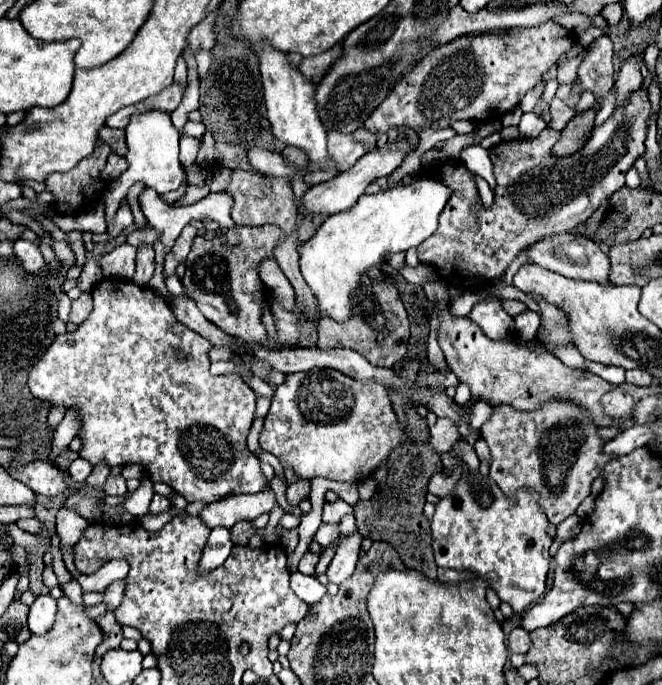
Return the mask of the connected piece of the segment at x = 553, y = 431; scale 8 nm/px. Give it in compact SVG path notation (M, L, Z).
M545 403L545 407L541 407L541 409L537 409L537 411L515 411L513 407L493 407L491 419L485 421L483 427L481 427L481 435L483 435L483 439L487 441L487 445L489 445L489 449L491 449L491 457L493 457L491 467L489 467L489 477L501 487L501 491L503 491L507 497L513 497L519 489L525 489L525 487L531 487L533 491L537 491L537 493L539 493L539 505L541 505L541 509L545 511L549 523L553 523L553 525L559 525L563 519L567 519L569 515L575 513L575 509L581 505L581 501L591 493L591 483L593 483L593 479L599 477L601 471L603 471L603 467L611 461L611 459L607 459L607 455L601 453L603 439L597 437L597 427L595 427L595 423L591 423L591 419L587 417L587 413L585 413L583 409L571 407L571 403Z

